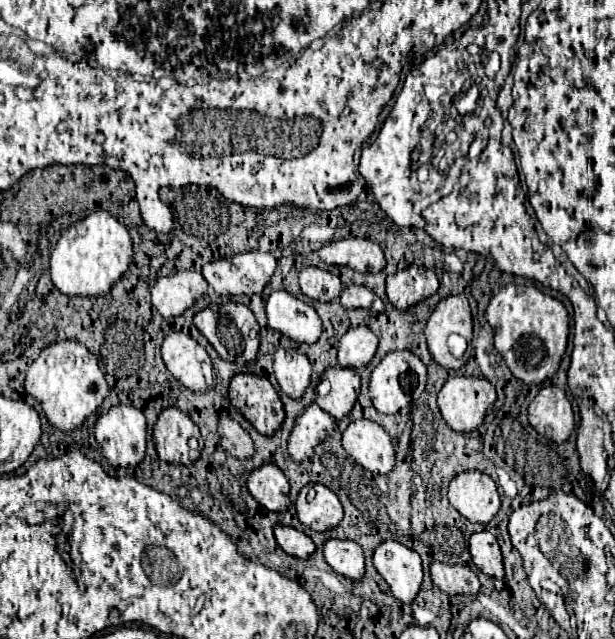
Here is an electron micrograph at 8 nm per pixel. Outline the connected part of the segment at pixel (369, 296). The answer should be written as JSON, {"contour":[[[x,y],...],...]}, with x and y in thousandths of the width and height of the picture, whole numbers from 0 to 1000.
{"contour":[[[569,444],[553,460],[553,476],[563,482],[605,482],[608,469],[615,473],[615,463],[602,451],[579,444]]]}

